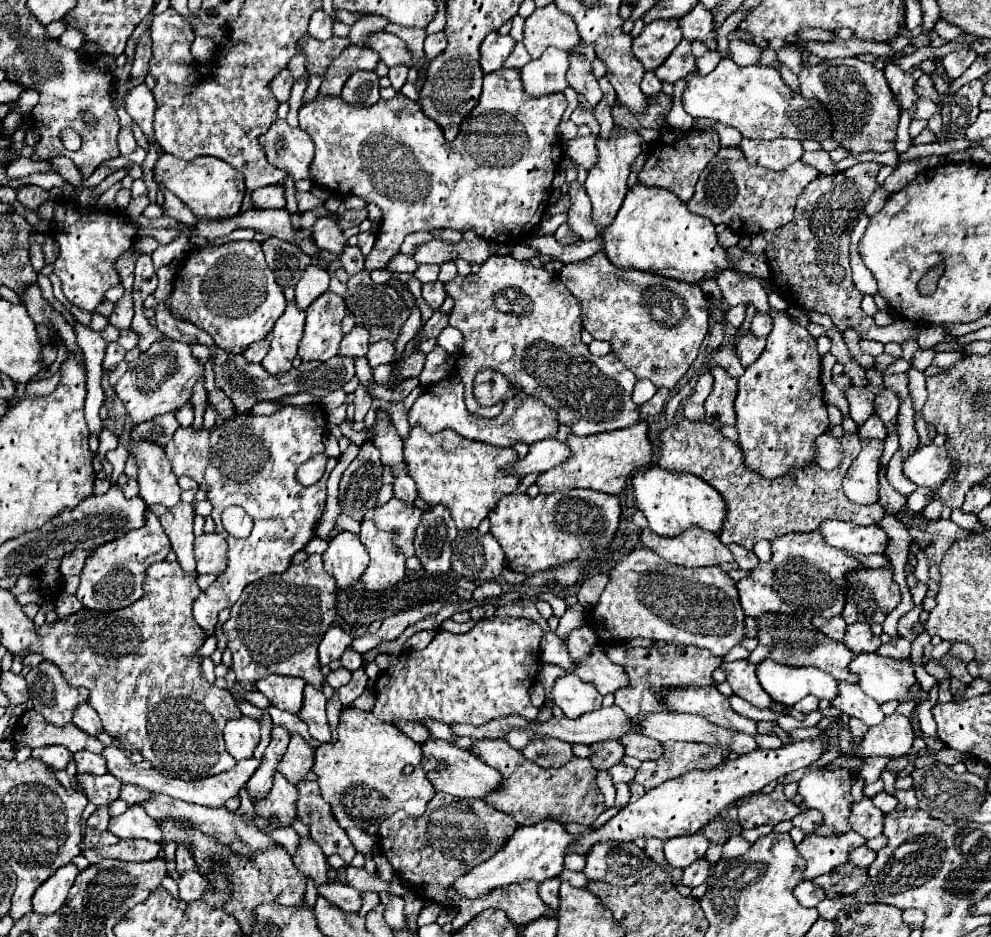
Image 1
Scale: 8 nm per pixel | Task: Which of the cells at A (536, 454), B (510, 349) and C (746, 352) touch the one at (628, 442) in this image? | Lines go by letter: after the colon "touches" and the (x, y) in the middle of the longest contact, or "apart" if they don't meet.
A: touches (562, 462)
B: touches (607, 431)
C: apart

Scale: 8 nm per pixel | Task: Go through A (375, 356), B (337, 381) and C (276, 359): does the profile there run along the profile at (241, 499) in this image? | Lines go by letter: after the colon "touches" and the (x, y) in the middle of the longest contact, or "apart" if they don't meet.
A: apart
B: touches (242, 412)
C: apart

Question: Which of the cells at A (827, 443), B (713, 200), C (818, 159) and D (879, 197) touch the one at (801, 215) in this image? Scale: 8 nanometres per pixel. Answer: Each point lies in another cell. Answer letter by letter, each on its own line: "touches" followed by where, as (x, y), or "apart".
A: apart
B: touches (793, 209)
C: touches (828, 174)
D: touches (869, 199)

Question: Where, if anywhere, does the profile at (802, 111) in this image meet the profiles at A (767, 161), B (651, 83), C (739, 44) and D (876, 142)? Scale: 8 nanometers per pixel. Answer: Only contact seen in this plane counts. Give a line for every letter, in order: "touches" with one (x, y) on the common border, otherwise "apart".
A: touches (772, 139)
B: apart
C: touches (740, 64)
D: touches (823, 106)

